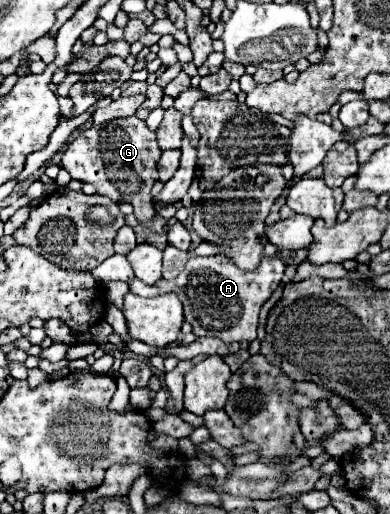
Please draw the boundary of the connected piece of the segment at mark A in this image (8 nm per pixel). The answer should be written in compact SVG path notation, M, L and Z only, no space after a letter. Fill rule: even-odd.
M224 254L206 256L206 258L190 258L186 268L174 280L160 280L154 286L140 282L138 278L130 282L130 290L138 296L158 296L162 292L176 292L182 306L186 322L192 324L192 332L196 336L216 336L224 342L252 342L258 330L258 312L262 304L272 296L272 292L280 286L284 270L284 258L264 256L260 266L252 272L242 272L236 268L232 260Z

